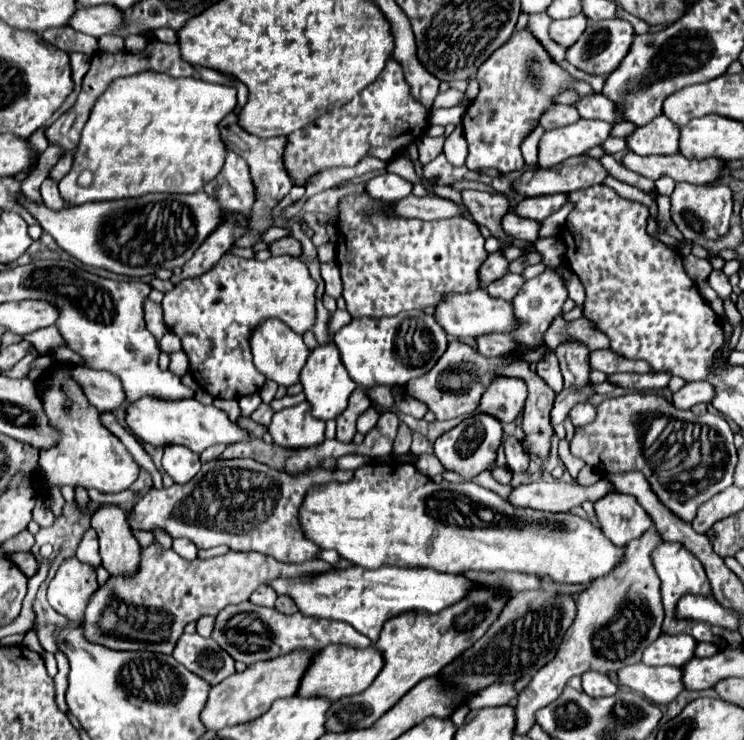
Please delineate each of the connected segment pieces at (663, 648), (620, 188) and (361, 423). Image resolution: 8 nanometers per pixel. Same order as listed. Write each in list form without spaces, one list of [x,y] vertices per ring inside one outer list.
[[[661,634],[655,642],[651,642],[651,646],[647,646],[641,662],[647,666],[669,664],[679,668],[693,658],[695,646],[697,642],[687,634]]]
[[[608,176],[602,184],[614,189],[622,198],[645,204],[650,209],[649,213],[652,218],[656,220],[658,215],[657,204],[648,193],[634,186],[618,181],[612,176]]]
[[[369,408],[363,416],[359,416],[359,420],[357,420],[357,430],[359,430],[361,434],[367,434],[367,432],[377,424],[377,420],[379,420],[379,412],[377,412],[375,408]]]

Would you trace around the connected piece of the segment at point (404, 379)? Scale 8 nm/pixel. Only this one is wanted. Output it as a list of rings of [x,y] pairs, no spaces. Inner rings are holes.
[[[419,310],[401,312],[391,318],[379,320],[351,320],[335,334],[335,346],[339,346],[339,354],[343,366],[347,368],[351,380],[369,390],[373,386],[405,386],[411,378],[423,376],[447,350],[447,334],[435,322],[433,316],[423,314]]]

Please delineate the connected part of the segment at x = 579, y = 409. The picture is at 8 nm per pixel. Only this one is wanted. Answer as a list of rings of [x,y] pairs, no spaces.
[[[579,402],[571,408],[571,422],[575,426],[591,424],[591,420],[595,420],[595,406],[591,406],[589,402]]]

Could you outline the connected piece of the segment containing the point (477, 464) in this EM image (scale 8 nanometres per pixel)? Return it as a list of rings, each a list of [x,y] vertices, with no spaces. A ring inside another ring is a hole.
[[[483,412],[469,416],[467,420],[463,420],[461,424],[457,424],[455,428],[451,428],[449,432],[445,432],[443,436],[439,436],[435,440],[435,450],[433,454],[439,458],[439,462],[451,470],[461,474],[465,480],[475,478],[479,472],[491,470],[495,458],[497,458],[497,448],[503,442],[503,426],[499,420],[495,420],[493,416],[487,416]]]

